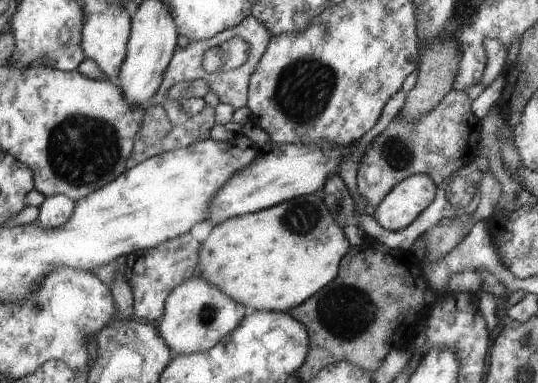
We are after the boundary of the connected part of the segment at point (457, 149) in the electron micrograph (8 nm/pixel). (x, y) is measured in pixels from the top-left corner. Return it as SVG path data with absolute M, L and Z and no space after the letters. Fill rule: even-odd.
M451 90L435 110L419 122L393 119L362 155L356 173L359 193L373 207L384 201L396 185L411 174L430 175L437 185L464 165L475 161L479 153L480 123L473 112L472 100L464 91Z

